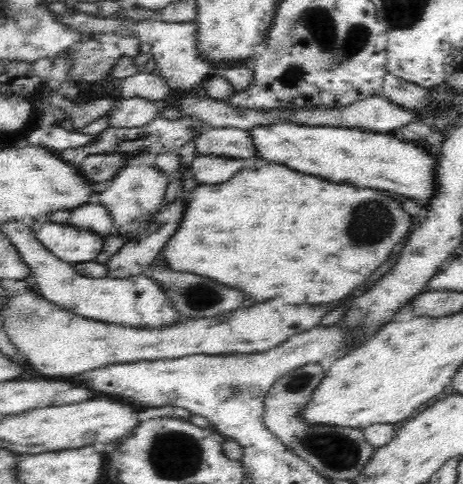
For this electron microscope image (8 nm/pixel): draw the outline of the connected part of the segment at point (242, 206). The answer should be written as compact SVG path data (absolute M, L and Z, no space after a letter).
M264 164L264 166L258 166L258 168L242 169L236 176L230 178L224 182L224 184L216 184L216 186L204 186L199 184L191 191L183 194L182 199L185 201L185 209L182 215L180 226L178 226L178 232L170 237L170 240L164 245L164 248L160 252L160 257L163 259L163 264L174 272L194 272L194 274L202 274L202 276L210 276L222 284L228 284L232 288L240 288L242 292L250 294L254 300L258 302L264 302L264 300L270 300L270 298L276 298L276 296L282 296L286 298L286 304L328 304L328 302L334 302L338 298L344 298L350 294L352 288L356 288L358 284L362 284L386 258L388 254L378 254L378 256L370 256L374 264L368 264L366 268L362 270L346 270L342 268L342 264L346 262L344 258L348 258L350 254L330 254L330 252L342 252L342 250L364 250L364 246L370 250L370 248L378 248L378 244L388 244L388 238L396 232L396 240L394 240L394 246L398 242L402 242L404 238L409 236L411 229L413 228L412 218L413 216L407 213L402 207L402 203L386 194L382 194L381 190L362 188L357 186L340 186L340 184L328 181L328 180L316 180L314 175L306 176L301 172L294 172L290 168L284 168L284 166L278 166L278 164Z

